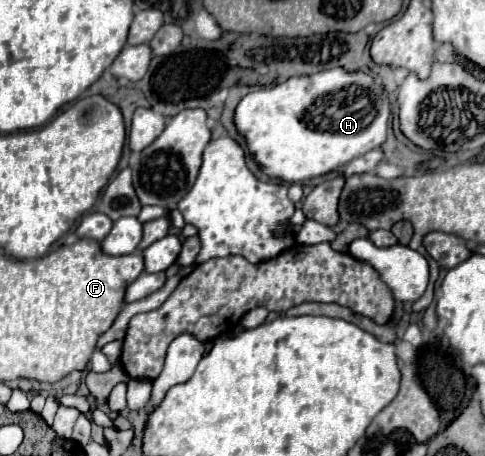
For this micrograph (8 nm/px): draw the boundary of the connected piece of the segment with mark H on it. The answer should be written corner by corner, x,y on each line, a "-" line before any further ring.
335,68
313,76
293,76
281,84
249,92
237,104
233,122
237,132
245,138
247,150
261,172
273,180
293,184
311,180
315,176
325,176
345,162
379,148
387,138
389,114
391,110
389,102
383,98
383,88
375,84
369,74
351,74
343,68

